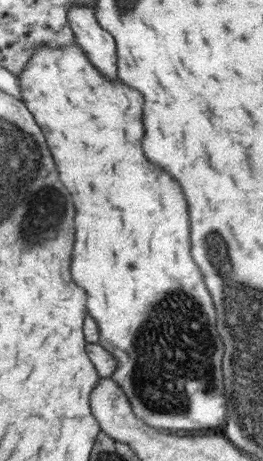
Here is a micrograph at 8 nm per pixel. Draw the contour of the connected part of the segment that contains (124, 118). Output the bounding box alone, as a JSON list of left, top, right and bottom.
[17,45,226,430]

